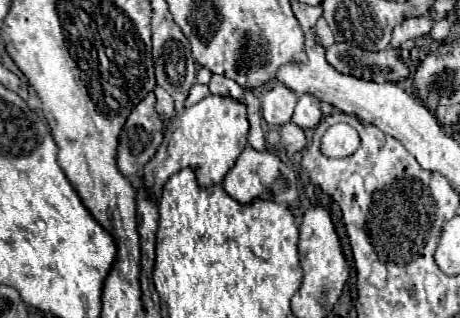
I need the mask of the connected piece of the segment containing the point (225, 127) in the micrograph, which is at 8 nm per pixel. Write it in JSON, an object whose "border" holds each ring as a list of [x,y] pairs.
{"border":[[[209,94],[201,102],[185,108],[179,116],[171,120],[155,158],[143,170],[143,180],[149,196],[157,200],[169,176],[187,166],[195,170],[199,186],[219,184],[223,176],[233,168],[237,156],[247,146],[247,134],[249,134],[247,106],[237,98]]]}

